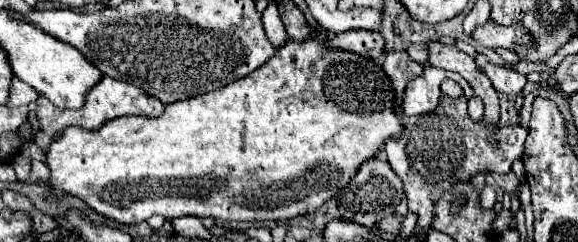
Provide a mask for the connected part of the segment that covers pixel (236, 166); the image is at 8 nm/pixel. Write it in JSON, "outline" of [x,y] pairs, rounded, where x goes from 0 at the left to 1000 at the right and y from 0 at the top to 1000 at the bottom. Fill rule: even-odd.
{"outline":[[[542,132],[524,174],[497,157],[490,190],[476,207],[469,248],[462,248],[455,273],[448,273],[434,314],[424,314],[417,331],[407,331],[403,347],[372,372],[365,388],[351,388],[344,405],[324,405],[313,421],[299,421],[285,438],[285,463],[275,488],[258,479],[213,479],[185,504],[175,521],[175,537],[144,537],[137,521],[116,529],[109,554],[95,570],[95,587],[81,620],[81,678],[88,694],[88,744],[92,769],[92,818],[102,802],[126,802],[144,818],[161,868],[171,884],[213,917],[213,926],[237,926],[247,909],[258,909],[261,893],[275,884],[282,901],[313,901],[313,893],[341,893],[341,901],[369,901],[375,917],[448,917],[448,909],[476,909],[476,917],[497,917],[517,893],[542,884],[552,868],[580,793],[597,777],[604,744],[618,719],[628,669],[638,653],[649,653],[659,603],[673,570],[694,570],[701,545],[701,521],[683,471],[683,372],[676,355],[676,331],[670,322],[663,273],[645,248],[631,240],[614,215],[583,207],[566,190],[566,157],[559,157],[552,132]]]}

